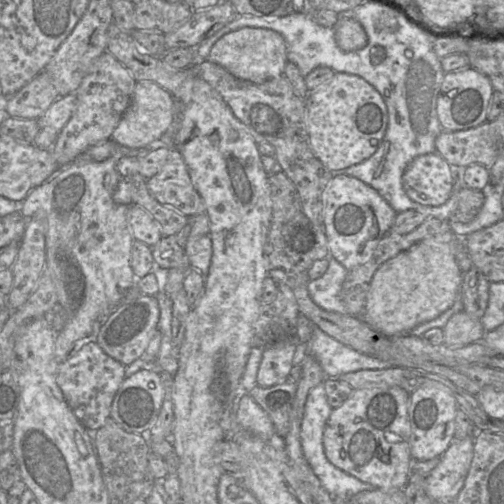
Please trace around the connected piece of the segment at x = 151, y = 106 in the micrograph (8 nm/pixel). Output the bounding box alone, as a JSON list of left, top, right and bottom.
[112,81,174,149]

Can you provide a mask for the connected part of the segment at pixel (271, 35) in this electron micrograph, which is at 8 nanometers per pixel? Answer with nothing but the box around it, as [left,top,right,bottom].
[208,27,287,83]

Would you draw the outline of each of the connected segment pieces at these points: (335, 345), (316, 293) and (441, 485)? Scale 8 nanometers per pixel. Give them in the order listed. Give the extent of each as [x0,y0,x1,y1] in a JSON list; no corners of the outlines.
[[307,325,394,378],[308,257,348,314],[425,436,474,503]]

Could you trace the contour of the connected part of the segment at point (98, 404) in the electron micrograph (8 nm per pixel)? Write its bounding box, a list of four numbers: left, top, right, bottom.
[56,340,126,431]

